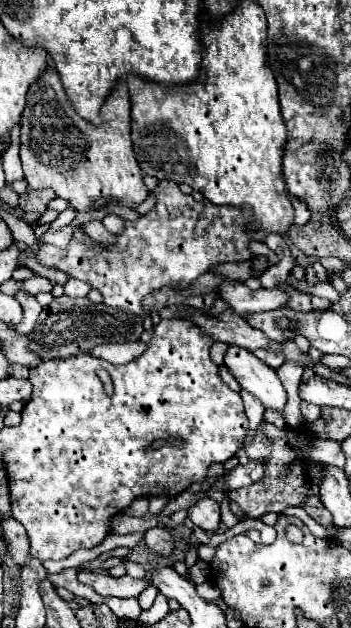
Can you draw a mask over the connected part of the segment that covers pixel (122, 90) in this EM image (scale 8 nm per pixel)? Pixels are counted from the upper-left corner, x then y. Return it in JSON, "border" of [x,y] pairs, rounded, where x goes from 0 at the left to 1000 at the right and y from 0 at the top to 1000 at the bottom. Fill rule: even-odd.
{"border":[[[140,105],[134,115],[83,140],[77,169],[66,178],[71,182],[60,185],[60,258],[83,299],[94,303],[145,299],[168,315],[191,318],[197,331],[208,331],[214,338],[265,334],[271,318],[288,315],[305,318],[299,328],[345,325],[368,331],[402,325],[419,315],[425,299],[407,290],[402,264],[379,245],[379,229],[373,229],[373,162],[356,131],[339,131],[299,159],[288,172],[288,188],[293,188],[288,201],[265,201],[248,191],[225,188],[225,182],[208,175],[202,162],[179,146],[162,115]]]}

